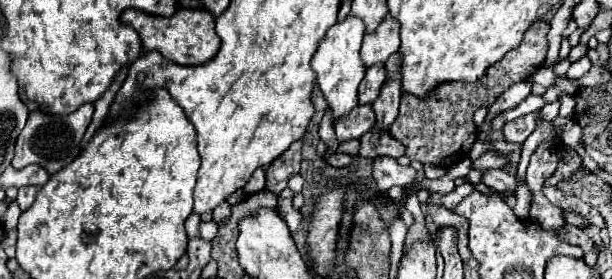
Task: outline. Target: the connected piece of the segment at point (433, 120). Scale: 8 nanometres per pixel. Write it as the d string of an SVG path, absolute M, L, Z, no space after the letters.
M536 20L526 30L522 44L514 48L514 52L508 52L498 64L490 66L486 70L486 76L482 76L478 84L466 84L466 82L438 84L430 100L418 100L418 96L410 96L402 92L400 112L394 124L390 126L390 134L406 146L406 156L410 160L418 160L422 164L436 164L442 168L454 166L460 160L464 160L476 138L476 124L472 120L474 112L480 106L490 106L512 84L528 80L544 64L546 48L548 48L546 42L548 28L550 28L548 22Z

